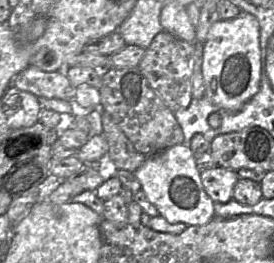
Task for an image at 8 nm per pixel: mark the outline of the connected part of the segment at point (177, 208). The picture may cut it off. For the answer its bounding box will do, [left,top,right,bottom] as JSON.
[134,143,214,226]

